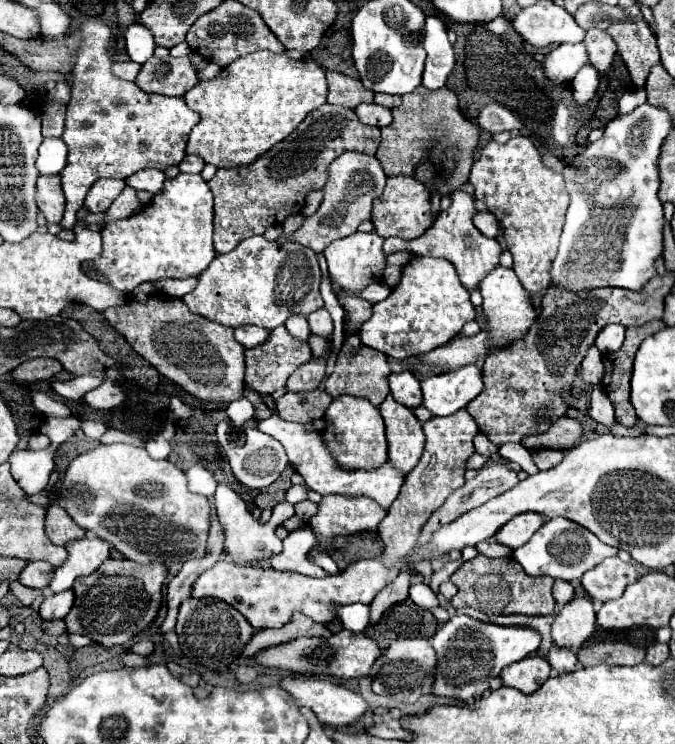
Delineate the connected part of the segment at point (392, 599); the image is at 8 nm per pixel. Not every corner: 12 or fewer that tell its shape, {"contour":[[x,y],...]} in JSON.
{"contour":[[409,571],[381,589],[371,601],[371,623],[407,599]]}

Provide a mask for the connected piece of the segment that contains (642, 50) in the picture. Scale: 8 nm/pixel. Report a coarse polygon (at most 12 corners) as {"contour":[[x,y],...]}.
{"contour":[[639,7],[625,11],[633,21],[607,33],[617,43],[631,81],[643,87],[659,63],[655,35]]}

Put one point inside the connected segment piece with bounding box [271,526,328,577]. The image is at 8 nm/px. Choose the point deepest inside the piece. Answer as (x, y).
(292, 558)

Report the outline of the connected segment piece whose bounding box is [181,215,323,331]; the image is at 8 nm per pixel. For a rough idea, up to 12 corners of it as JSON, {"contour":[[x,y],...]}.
{"contour":[[281,237],[217,255],[181,301],[269,331],[323,307],[317,253]]}

